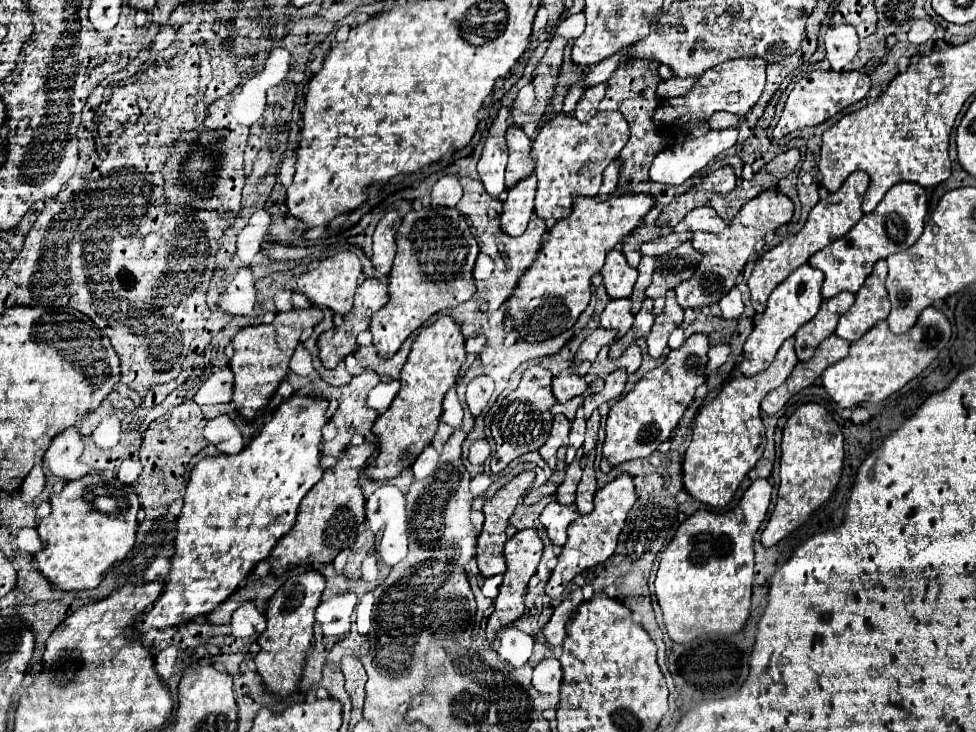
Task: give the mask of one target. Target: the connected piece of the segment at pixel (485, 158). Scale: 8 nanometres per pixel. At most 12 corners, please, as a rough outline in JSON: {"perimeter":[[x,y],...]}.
{"perimeter":[[502,108],[478,160],[480,180],[492,198],[506,192],[504,132],[512,124]]}

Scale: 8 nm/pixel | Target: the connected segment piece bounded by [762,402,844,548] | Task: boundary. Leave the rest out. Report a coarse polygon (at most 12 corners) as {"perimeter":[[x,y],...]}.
{"perimeter":[[820,404],[786,422],[774,546],[834,492],[842,432]]}

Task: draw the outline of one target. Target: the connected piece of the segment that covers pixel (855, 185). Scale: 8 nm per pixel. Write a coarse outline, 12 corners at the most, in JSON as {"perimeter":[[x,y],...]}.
{"perimeter":[[866,172],[812,208],[806,226],[756,262],[752,306],[864,216]]}

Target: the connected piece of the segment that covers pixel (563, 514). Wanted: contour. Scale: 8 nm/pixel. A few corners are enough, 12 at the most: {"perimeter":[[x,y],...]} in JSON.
{"perimeter":[[550,502],[540,522],[552,544],[564,546],[578,518],[574,504]]}

